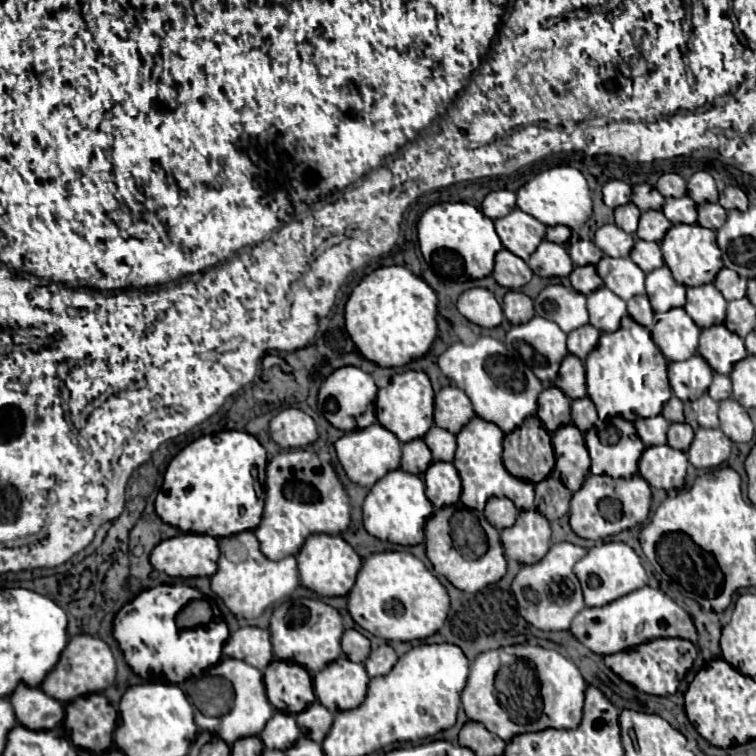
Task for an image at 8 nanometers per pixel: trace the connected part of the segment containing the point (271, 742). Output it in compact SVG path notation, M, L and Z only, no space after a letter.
M279 711L271 717L271 721L267 721L267 725L259 737L261 737L265 749L287 751L291 745L295 745L299 735L301 733L299 733L299 727L297 727L293 715Z

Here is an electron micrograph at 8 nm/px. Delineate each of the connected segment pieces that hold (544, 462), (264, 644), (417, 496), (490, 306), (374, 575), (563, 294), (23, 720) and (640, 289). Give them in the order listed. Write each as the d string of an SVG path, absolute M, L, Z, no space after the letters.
M527 417L519 429L505 435L503 463L507 471L523 481L539 483L555 467L551 435L543 429L539 417Z
M241 627L229 637L229 641L223 647L223 653L247 661L259 671L265 671L267 665L273 661L269 631L261 627Z
M395 469L379 479L363 501L363 525L369 535L397 545L423 543L425 523L433 513L433 505L425 495L425 483L411 473Z
M473 287L461 293L457 301L457 309L463 317L479 327L497 327L503 321L503 309L497 303L495 295L489 289Z
M385 551L363 559L357 583L347 601L353 621L387 641L427 639L443 627L449 613L447 589L423 561L405 551Z
M547 285L535 299L535 311L555 321L565 333L589 323L585 295L565 285Z
M19 685L11 695L11 703L19 723L29 729L53 729L65 717L63 703L47 697L39 687Z
M603 257L597 263L597 273L603 279L605 287L609 287L615 295L623 297L623 301L629 301L631 297L645 293L645 273L629 257Z

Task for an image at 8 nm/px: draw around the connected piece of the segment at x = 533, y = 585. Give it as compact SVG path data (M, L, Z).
M555 543L551 545L549 553L533 563L523 565L521 571L513 579L513 593L519 603L519 613L527 623L541 631L565 631L569 629L573 617L585 607L581 585L573 573L573 565L585 555L587 551L583 547L577 547L573 543Z

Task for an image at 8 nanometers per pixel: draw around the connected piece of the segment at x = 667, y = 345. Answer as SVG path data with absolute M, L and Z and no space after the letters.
M683 307L671 309L662 314L655 313L654 319L656 323L651 329L651 337L661 349L661 353L667 357L667 361L685 361L687 357L697 353L701 329L695 325Z

